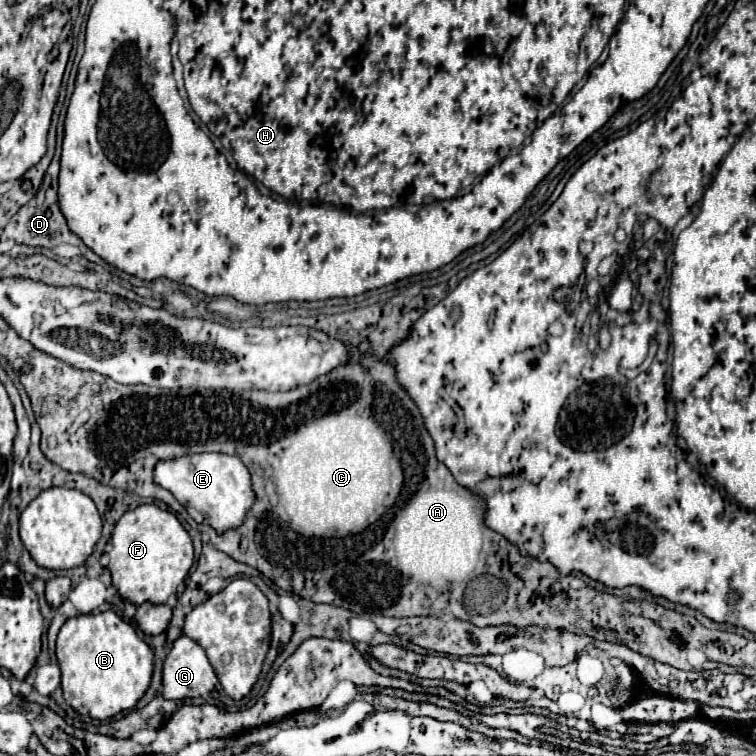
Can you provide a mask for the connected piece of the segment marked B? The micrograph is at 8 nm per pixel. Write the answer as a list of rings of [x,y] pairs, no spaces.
[[[111,610],[69,618],[57,636],[57,662],[61,668],[61,688],[65,702],[81,716],[91,716],[95,720],[107,720],[135,708],[135,704],[147,692],[153,674],[153,650],[137,636],[131,624],[121,620]]]

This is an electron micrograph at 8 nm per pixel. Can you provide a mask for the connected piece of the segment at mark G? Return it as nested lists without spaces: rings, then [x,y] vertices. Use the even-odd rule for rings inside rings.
[[[187,636],[177,638],[163,662],[163,696],[167,700],[205,698],[215,686],[217,676],[203,648]]]

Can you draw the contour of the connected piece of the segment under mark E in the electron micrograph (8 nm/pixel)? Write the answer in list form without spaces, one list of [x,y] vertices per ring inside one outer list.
[[[211,452],[159,462],[155,466],[155,482],[169,490],[187,508],[189,516],[195,522],[209,524],[219,534],[239,528],[239,524],[243,524],[247,512],[251,510],[251,504],[255,504],[251,474],[237,456]]]

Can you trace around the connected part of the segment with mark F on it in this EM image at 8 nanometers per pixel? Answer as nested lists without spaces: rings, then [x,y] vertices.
[[[143,504],[125,512],[115,524],[111,536],[109,570],[113,576],[113,586],[131,604],[165,604],[169,596],[177,592],[191,566],[193,544],[175,514],[161,510],[155,504]]]

